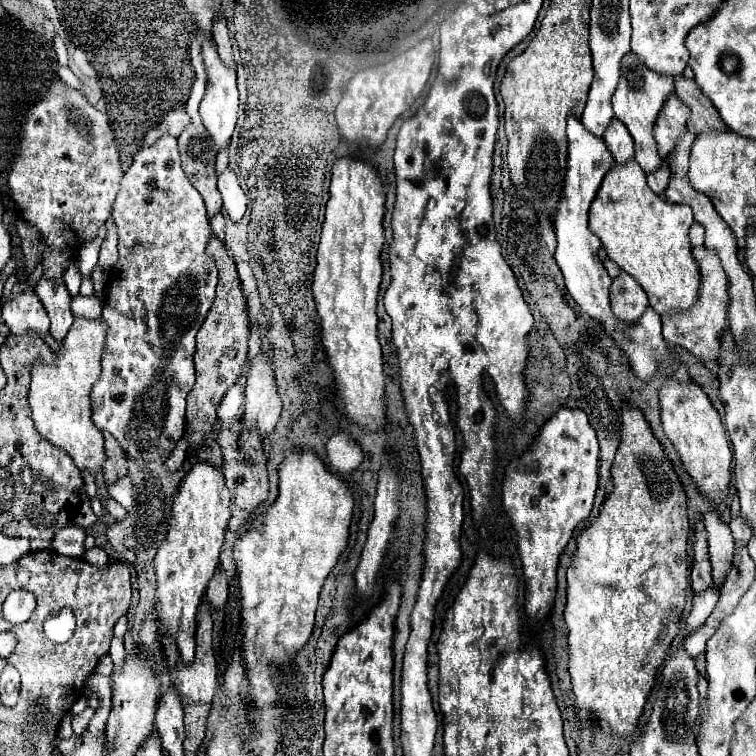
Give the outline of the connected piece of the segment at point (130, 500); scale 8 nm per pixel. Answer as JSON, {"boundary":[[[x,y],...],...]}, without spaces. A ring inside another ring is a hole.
{"boundary":[[[129,476],[121,478],[119,482],[115,482],[113,486],[109,486],[109,494],[111,498],[115,498],[125,510],[133,510],[135,502],[137,502],[137,494],[133,490],[133,482]]]}

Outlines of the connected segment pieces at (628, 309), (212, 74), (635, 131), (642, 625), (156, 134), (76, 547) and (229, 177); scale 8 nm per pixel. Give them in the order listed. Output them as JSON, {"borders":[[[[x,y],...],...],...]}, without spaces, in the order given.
{"borders":[[[[621,272],[611,284],[611,310],[619,320],[635,322],[647,308],[647,294],[635,278]]],[[[203,40],[203,62],[207,66],[207,72],[209,72],[209,78],[207,78],[207,92],[205,92],[205,98],[201,100],[201,106],[199,106],[199,114],[201,114],[201,120],[203,120],[203,126],[205,130],[209,132],[211,136],[211,142],[213,142],[213,152],[219,154],[231,140],[231,134],[233,134],[233,128],[235,128],[235,122],[237,122],[237,106],[239,106],[239,94],[237,94],[237,84],[235,84],[235,72],[229,70],[219,54],[217,54],[217,46],[215,42],[211,40]]],[[[627,54],[623,58],[621,80],[619,80],[619,86],[613,94],[613,112],[615,112],[615,118],[619,118],[627,126],[629,134],[633,136],[635,160],[647,174],[655,172],[663,164],[663,160],[657,154],[657,144],[653,138],[653,126],[655,126],[655,120],[657,120],[661,106],[665,104],[669,94],[673,94],[673,90],[675,90],[673,78],[663,78],[661,74],[647,70],[647,66],[641,66],[641,62],[639,62],[639,58],[635,58],[635,54]]],[[[623,404],[623,428],[621,428],[621,442],[615,454],[615,462],[611,468],[611,482],[613,490],[609,492],[607,500],[603,502],[599,514],[591,520],[591,524],[577,536],[577,550],[573,556],[573,562],[567,570],[567,606],[565,606],[565,622],[569,626],[567,636],[567,648],[569,648],[569,674],[571,674],[571,690],[575,694],[575,706],[589,714],[595,722],[605,722],[613,732],[621,736],[633,736],[637,732],[637,722],[643,714],[647,696],[655,684],[657,672],[663,666],[663,662],[669,658],[671,642],[681,632],[681,616],[685,608],[687,588],[689,588],[689,556],[687,556],[687,538],[689,538],[689,518],[687,518],[687,496],[683,492],[683,486],[673,470],[673,462],[667,458],[663,446],[655,438],[649,422],[641,414],[641,410],[631,408],[629,404]]],[[[177,102],[157,125],[151,128],[142,143],[142,147],[150,147],[159,138],[165,134],[173,134],[174,137],[178,136],[183,131],[183,128],[189,124],[189,114],[185,110],[185,102]]],[[[65,526],[59,530],[59,534],[55,534],[55,538],[51,540],[51,546],[55,552],[63,554],[63,556],[73,556],[73,558],[81,558],[85,552],[85,528],[81,526]]],[[[227,168],[221,176],[219,176],[219,194],[221,194],[221,200],[223,200],[223,214],[233,220],[233,222],[239,222],[245,214],[245,194],[237,182],[237,176],[233,174],[231,168]]]]}

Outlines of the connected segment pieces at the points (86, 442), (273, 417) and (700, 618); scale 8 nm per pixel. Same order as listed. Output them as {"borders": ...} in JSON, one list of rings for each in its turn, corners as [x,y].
{"borders":[[[[77,318],[61,344],[61,352],[55,356],[53,364],[35,362],[31,372],[29,406],[31,418],[39,434],[51,444],[63,448],[79,470],[87,470],[95,476],[103,462],[103,434],[95,430],[91,422],[91,400],[89,394],[93,384],[101,376],[101,354],[105,346],[105,326],[103,320]]],[[[253,358],[245,388],[243,424],[257,430],[263,440],[265,458],[269,456],[269,436],[273,434],[281,414],[281,398],[277,394],[269,358]]],[[[709,588],[707,592],[697,594],[693,598],[693,608],[687,618],[687,634],[691,634],[691,630],[699,628],[707,620],[707,616],[711,614],[711,610],[717,604],[717,598],[719,598],[719,588]]]]}

